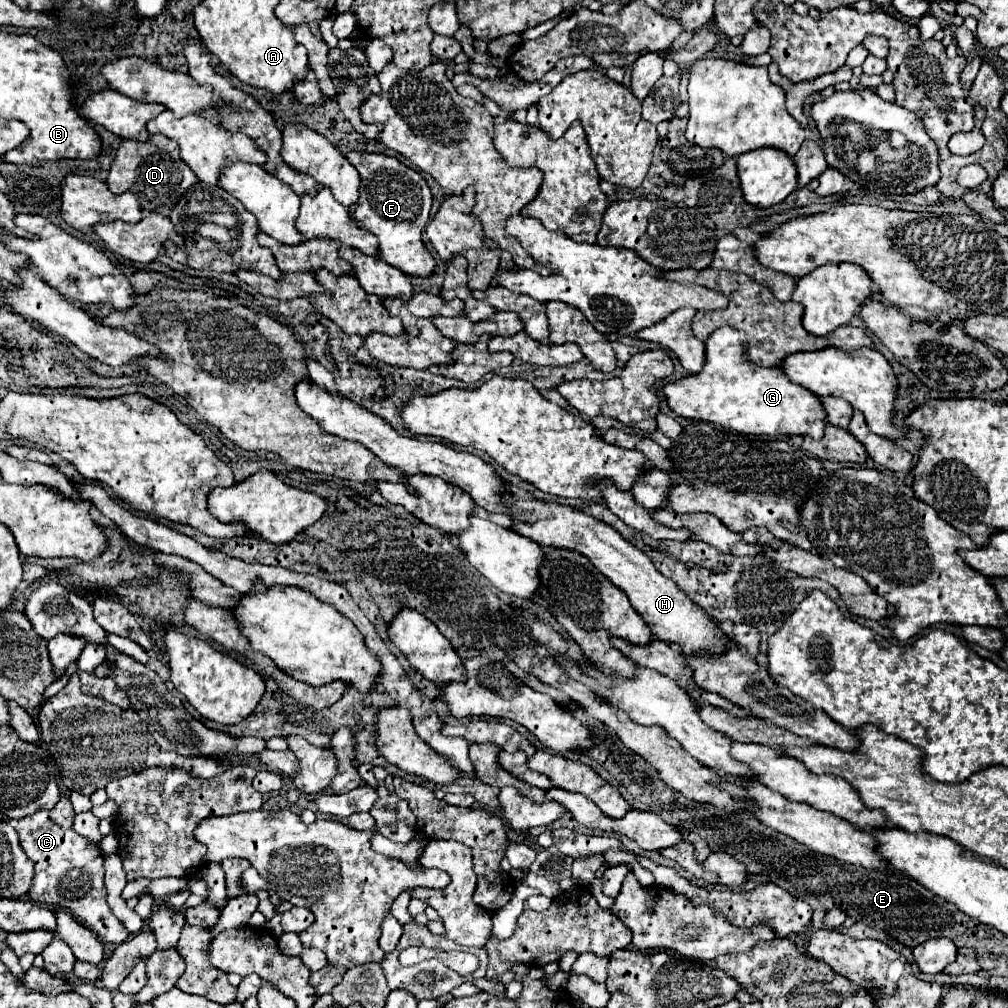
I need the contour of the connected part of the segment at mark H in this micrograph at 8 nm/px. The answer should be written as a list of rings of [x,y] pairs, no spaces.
[[[501,493],[503,505],[507,505],[509,515],[515,519],[513,531],[517,531],[523,537],[533,539],[539,545],[555,545],[579,551],[581,555],[589,557],[591,563],[625,595],[629,597],[631,605],[641,613],[645,623],[649,625],[651,633],[657,639],[667,639],[671,643],[679,643],[683,647],[683,653],[695,653],[695,649],[707,649],[707,651],[721,651],[725,647],[727,635],[715,625],[715,621],[693,601],[687,599],[687,595],[667,577],[663,577],[653,561],[643,555],[639,549],[635,549],[629,541],[625,541],[611,525],[601,523],[599,519],[559,503],[549,503],[541,499],[525,499],[515,493]]]

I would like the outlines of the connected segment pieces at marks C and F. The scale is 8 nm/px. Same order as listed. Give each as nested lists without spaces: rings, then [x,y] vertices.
[[[67,797],[51,811],[37,811],[21,819],[5,819],[17,831],[25,855],[35,863],[33,885],[29,897],[39,903],[53,903],[63,909],[69,909],[85,927],[89,927],[99,939],[107,943],[123,943],[129,937],[129,931],[115,919],[107,901],[103,885],[103,855],[97,845],[73,831],[73,807]]]
[[[351,151],[345,157],[349,159],[349,163],[355,165],[355,169],[361,175],[359,201],[349,207],[349,213],[351,219],[361,229],[367,229],[377,237],[379,241],[377,257],[407,275],[417,277],[431,275],[435,269],[435,261],[425,249],[421,233],[429,221],[433,199],[421,173],[403,165],[397,157],[383,153]]]

